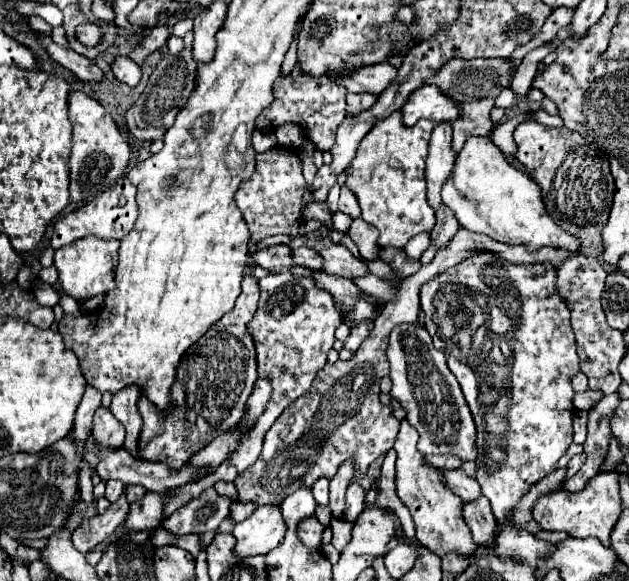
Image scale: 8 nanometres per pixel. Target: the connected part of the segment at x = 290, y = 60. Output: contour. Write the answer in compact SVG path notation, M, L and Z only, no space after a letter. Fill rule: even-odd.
M300 26L297 28L294 34L294 40L292 41L292 44L288 52L286 53L284 62L281 66L281 74L283 76L290 74L297 63L297 43L298 43L299 31L300 31Z

